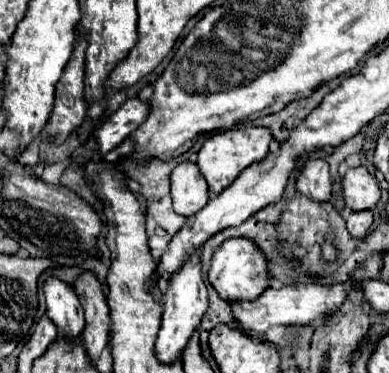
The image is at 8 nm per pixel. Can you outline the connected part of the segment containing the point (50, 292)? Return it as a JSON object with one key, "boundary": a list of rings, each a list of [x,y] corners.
{"boundary":[[[49,277],[43,285],[43,293],[47,299],[47,315],[57,325],[59,335],[75,339],[85,327],[85,317],[73,285],[59,277]]]}

